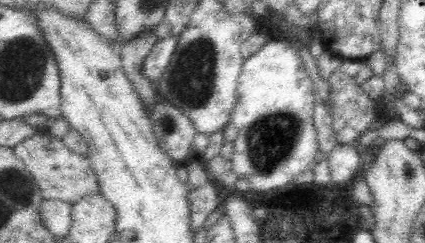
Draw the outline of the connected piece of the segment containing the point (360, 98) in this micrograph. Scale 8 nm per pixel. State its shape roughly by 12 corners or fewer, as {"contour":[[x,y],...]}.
{"contour":[[339,68],[327,81],[335,138],[353,143],[376,119],[365,86]]}

